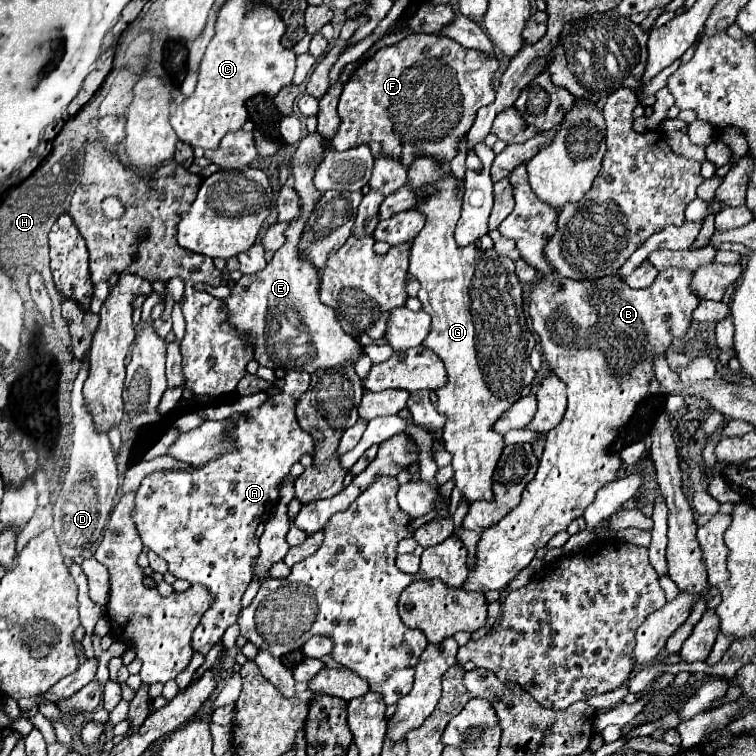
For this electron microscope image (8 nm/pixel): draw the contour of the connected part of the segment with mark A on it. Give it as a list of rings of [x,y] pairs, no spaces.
[[[305,371],[287,372],[281,392],[269,396],[259,408],[243,414],[243,420],[235,424],[235,444],[239,444],[235,452],[229,452],[229,456],[221,456],[219,460],[211,460],[211,464],[199,468],[153,472],[141,482],[135,494],[131,516],[143,546],[163,558],[175,578],[187,580],[189,584],[203,584],[215,598],[213,606],[205,612],[197,630],[193,632],[193,652],[205,656],[221,640],[223,632],[235,624],[241,612],[241,598],[253,578],[255,556],[259,556],[259,536],[263,534],[271,508],[275,508],[279,502],[279,484],[303,454],[313,452],[313,438],[299,428],[295,418],[297,400],[308,390],[310,382],[311,376]]]

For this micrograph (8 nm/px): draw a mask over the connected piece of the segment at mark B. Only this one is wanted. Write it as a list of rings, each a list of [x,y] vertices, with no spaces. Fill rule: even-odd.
[[[667,268],[659,272],[655,282],[647,288],[633,290],[617,274],[605,276],[599,280],[577,282],[557,272],[543,276],[533,284],[529,314],[533,320],[533,330],[539,336],[541,350],[551,370],[567,384],[567,410],[563,420],[547,432],[545,452],[537,468],[535,478],[525,486],[519,506],[507,514],[499,524],[483,530],[477,552],[475,566],[469,570],[469,578],[463,584],[463,590],[491,592],[503,590],[529,562],[535,558],[535,552],[561,530],[583,516],[585,508],[593,502],[595,492],[615,480],[615,474],[621,466],[619,454],[609,454],[607,446],[615,440],[617,430],[633,416],[635,406],[649,390],[649,380],[653,378],[653,356],[663,354],[673,338],[685,336],[691,326],[691,314],[699,306],[699,298],[689,290],[691,272],[679,268]]]

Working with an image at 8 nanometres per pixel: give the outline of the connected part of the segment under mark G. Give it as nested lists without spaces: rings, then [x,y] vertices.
[[[417,156],[409,168],[409,186],[421,190],[431,186],[433,192],[417,200],[415,210],[419,210],[427,222],[423,230],[413,238],[409,252],[409,274],[415,276],[421,284],[417,298],[421,302],[421,310],[431,316],[431,332],[423,340],[423,346],[439,356],[447,370],[445,386],[437,388],[437,412],[447,418],[443,426],[443,442],[445,450],[453,454],[453,470],[455,470],[455,486],[461,490],[463,498],[469,502],[475,500],[493,500],[491,492],[491,476],[497,466],[497,460],[503,452],[503,436],[493,432],[495,420],[521,398],[521,392],[533,382],[535,372],[529,364],[529,354],[535,346],[535,336],[527,330],[525,314],[523,314],[523,288],[515,274],[515,264],[507,256],[491,250],[481,250],[475,244],[457,246],[453,238],[453,230],[457,226],[461,214],[461,198],[463,198],[463,182],[455,180],[441,162],[429,156]]]

